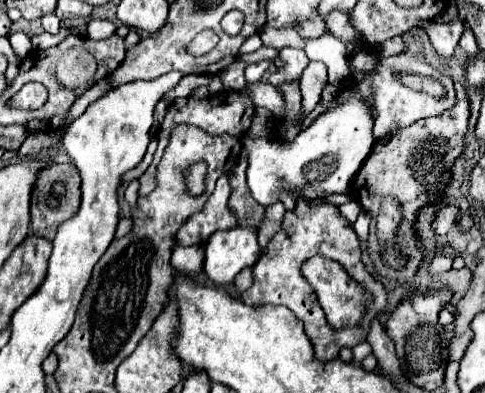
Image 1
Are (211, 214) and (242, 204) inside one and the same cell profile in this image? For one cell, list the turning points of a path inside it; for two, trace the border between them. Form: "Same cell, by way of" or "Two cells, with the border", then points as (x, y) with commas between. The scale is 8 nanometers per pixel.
Two cells, with the border (229, 174), (229, 182), (232, 186), (232, 196), (229, 200), (229, 206), (234, 210), (234, 213), (236, 214), (237, 226)

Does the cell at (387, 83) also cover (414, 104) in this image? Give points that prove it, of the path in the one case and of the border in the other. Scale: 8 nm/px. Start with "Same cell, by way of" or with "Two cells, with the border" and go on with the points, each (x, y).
Same cell, by way of (399, 96)

